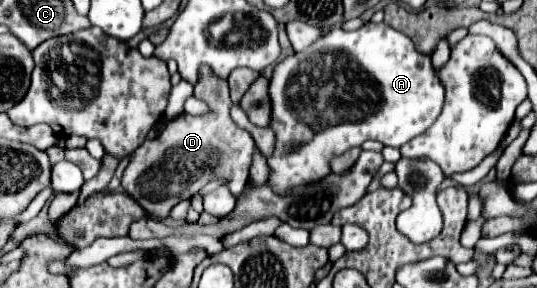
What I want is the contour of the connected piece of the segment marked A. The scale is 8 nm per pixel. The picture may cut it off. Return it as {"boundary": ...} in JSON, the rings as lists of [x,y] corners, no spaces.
{"boundary":[[[369,22],[353,32],[333,28],[305,48],[305,52],[295,52],[279,62],[269,80],[269,98],[273,100],[271,128],[277,134],[277,144],[273,156],[267,158],[267,184],[279,196],[289,196],[293,188],[329,176],[331,160],[353,146],[361,146],[365,140],[379,140],[385,146],[401,148],[411,138],[423,134],[439,116],[445,90],[435,76],[431,58],[417,52],[405,34],[387,24]]]}

